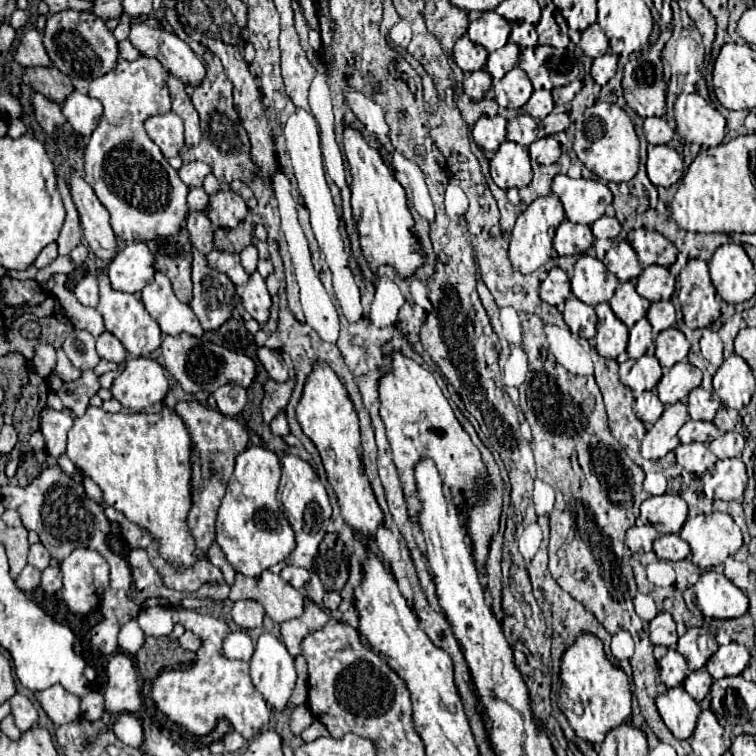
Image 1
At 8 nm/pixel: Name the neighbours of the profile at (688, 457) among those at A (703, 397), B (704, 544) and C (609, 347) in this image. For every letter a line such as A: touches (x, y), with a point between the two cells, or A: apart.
A: apart
B: apart
C: apart

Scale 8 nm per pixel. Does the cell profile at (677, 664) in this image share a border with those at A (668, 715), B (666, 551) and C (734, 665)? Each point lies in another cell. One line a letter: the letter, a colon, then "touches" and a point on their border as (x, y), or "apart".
A: touches (673, 687)
B: apart
C: apart

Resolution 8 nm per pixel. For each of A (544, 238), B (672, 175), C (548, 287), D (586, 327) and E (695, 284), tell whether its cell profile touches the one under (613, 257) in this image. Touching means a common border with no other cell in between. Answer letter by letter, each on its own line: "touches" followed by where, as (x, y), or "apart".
A: apart
B: apart
C: apart
D: apart
E: apart

